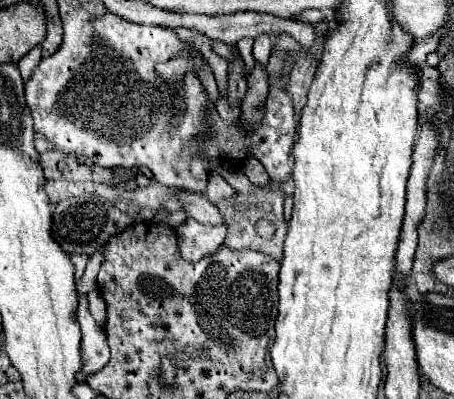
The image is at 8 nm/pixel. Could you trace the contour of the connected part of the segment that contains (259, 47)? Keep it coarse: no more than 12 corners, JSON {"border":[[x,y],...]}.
{"border":[[267,34],[255,40],[253,56],[267,66],[271,40]]}

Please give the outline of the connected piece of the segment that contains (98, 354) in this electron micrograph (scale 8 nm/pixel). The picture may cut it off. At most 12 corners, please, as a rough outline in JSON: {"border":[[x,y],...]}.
{"border":[[87,294],[79,296],[77,320],[85,340],[83,374],[109,362],[103,328],[89,314]]}

